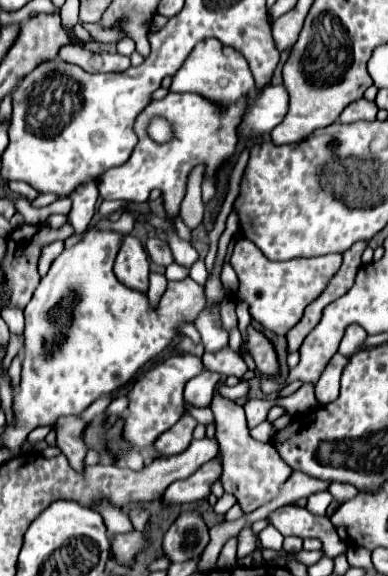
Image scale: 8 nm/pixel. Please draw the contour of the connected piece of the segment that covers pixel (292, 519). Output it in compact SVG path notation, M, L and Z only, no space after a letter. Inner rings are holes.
M285 505L285 507L279 507L277 511L273 511L269 515L269 519L271 519L271 525L279 533L283 533L283 537L295 535L301 539L307 539L307 537L321 539L323 551L331 559L347 553L347 543L339 539L337 529L333 527L333 523L327 517L313 515L301 507Z

